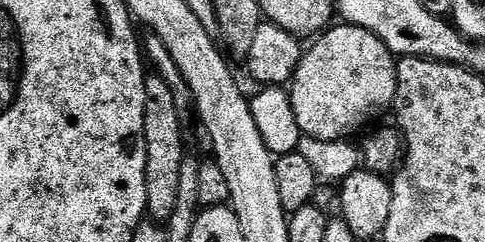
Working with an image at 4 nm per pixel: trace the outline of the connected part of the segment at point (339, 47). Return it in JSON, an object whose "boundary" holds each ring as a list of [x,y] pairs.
{"boundary":[[[331,26],[309,44],[288,87],[291,107],[303,136],[345,140],[381,107],[389,108],[396,93],[395,56],[368,29]]]}

